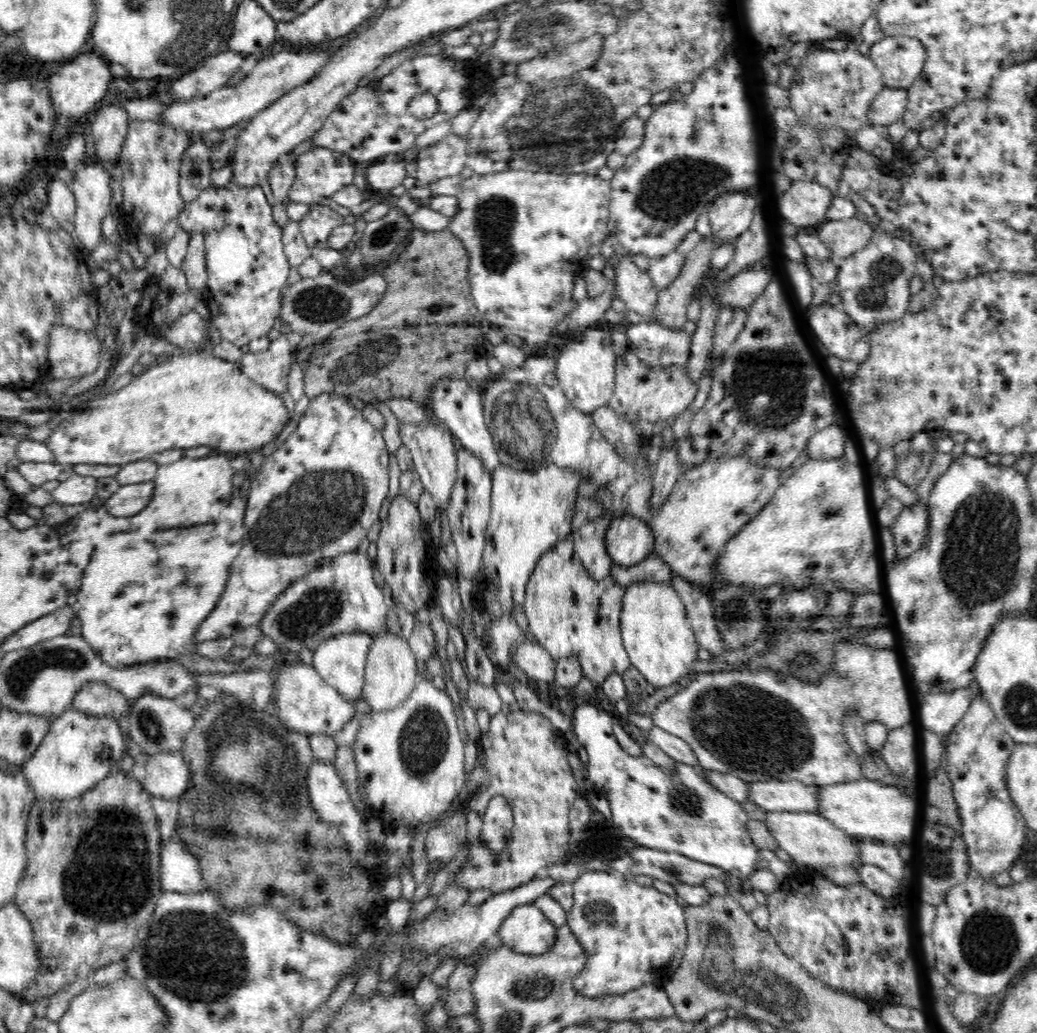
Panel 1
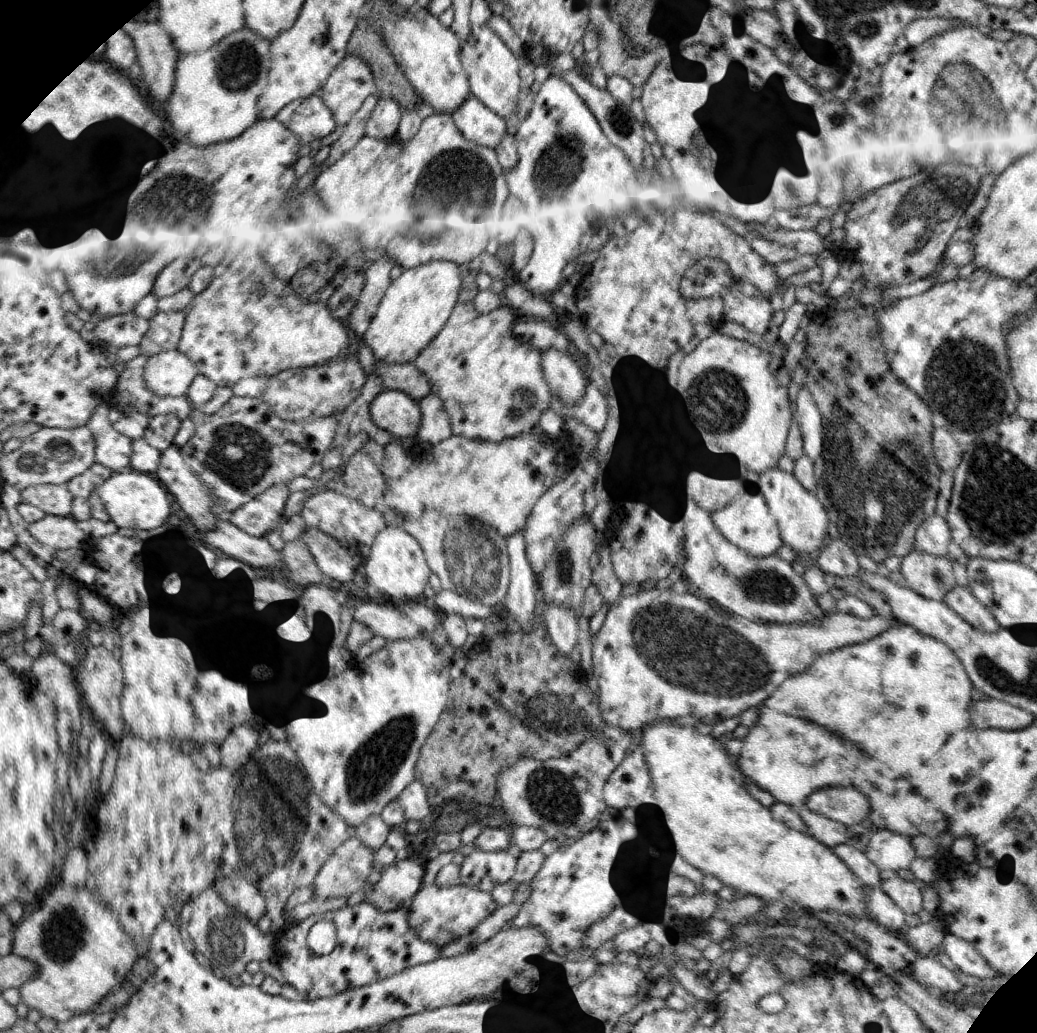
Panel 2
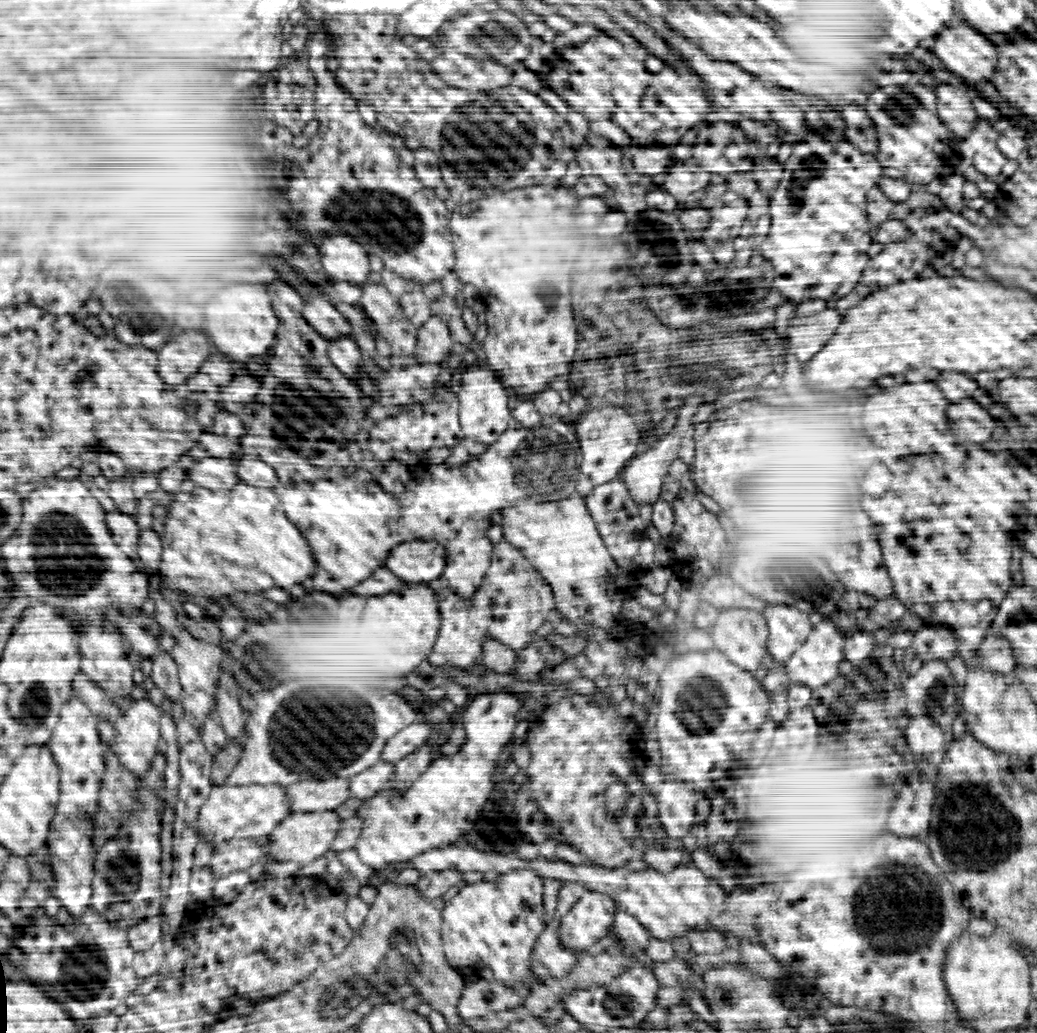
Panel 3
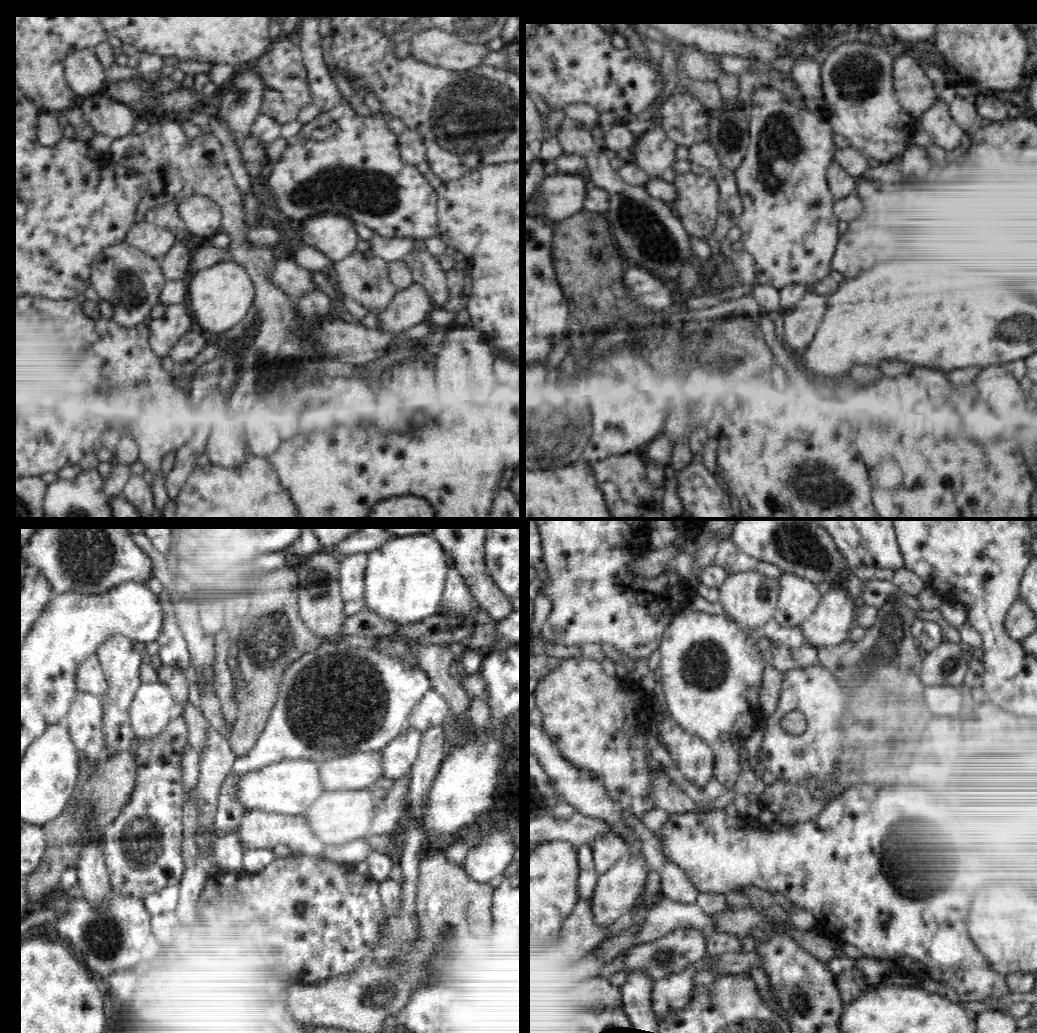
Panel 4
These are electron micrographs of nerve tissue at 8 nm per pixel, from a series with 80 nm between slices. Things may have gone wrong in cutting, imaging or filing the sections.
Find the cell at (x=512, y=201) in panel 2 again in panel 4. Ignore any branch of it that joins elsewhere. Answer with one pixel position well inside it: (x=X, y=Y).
(x=434, y=709)

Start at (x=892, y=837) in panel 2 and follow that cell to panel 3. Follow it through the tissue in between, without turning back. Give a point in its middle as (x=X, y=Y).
(x=1022, y=394)

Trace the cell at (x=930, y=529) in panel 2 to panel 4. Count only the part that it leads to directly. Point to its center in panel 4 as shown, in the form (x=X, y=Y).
(x=943, y=701)

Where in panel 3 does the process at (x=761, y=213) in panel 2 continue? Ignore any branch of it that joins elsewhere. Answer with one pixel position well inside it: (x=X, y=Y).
(x=592, y=915)

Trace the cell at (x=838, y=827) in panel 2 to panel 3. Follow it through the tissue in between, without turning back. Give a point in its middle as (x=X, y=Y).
(x=959, y=387)

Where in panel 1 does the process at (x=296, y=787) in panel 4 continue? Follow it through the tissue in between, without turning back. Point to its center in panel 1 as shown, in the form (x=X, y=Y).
(x=872, y=810)

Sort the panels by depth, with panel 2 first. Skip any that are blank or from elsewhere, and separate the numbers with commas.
2, 1, 3, 4

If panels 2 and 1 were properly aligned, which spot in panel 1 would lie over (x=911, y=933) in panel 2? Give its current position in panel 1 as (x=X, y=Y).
(x=15, y=452)

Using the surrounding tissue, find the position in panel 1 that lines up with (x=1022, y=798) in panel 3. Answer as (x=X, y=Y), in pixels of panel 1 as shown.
(x=57, y=843)

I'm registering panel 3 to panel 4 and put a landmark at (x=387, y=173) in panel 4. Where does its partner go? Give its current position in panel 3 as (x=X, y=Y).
(x=400, y=192)

